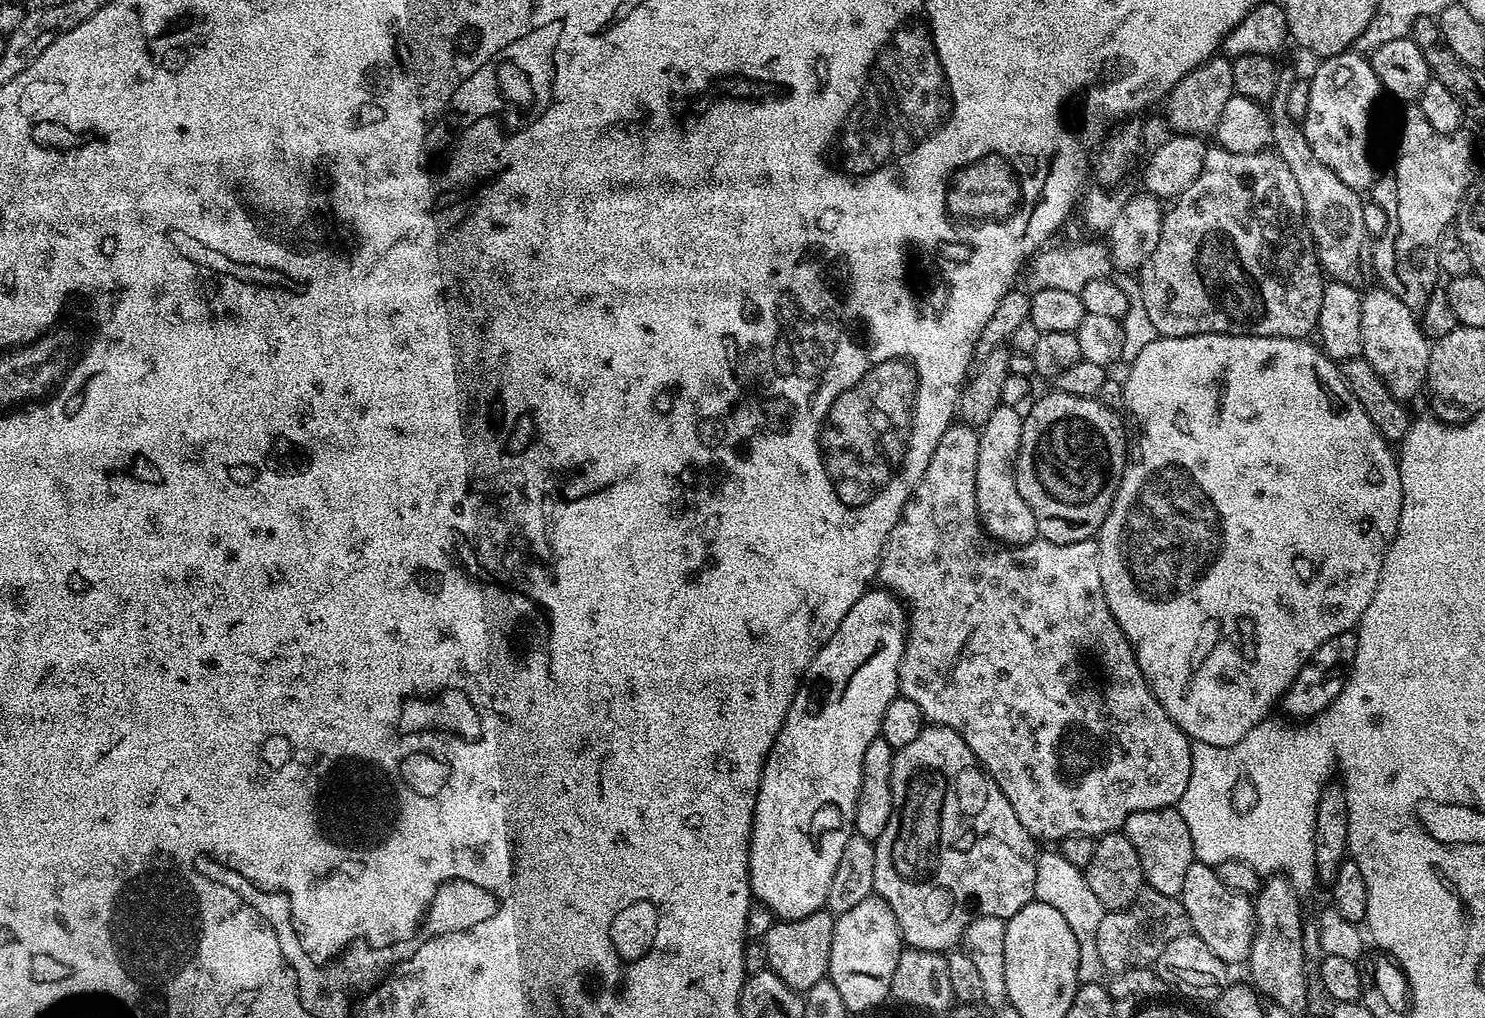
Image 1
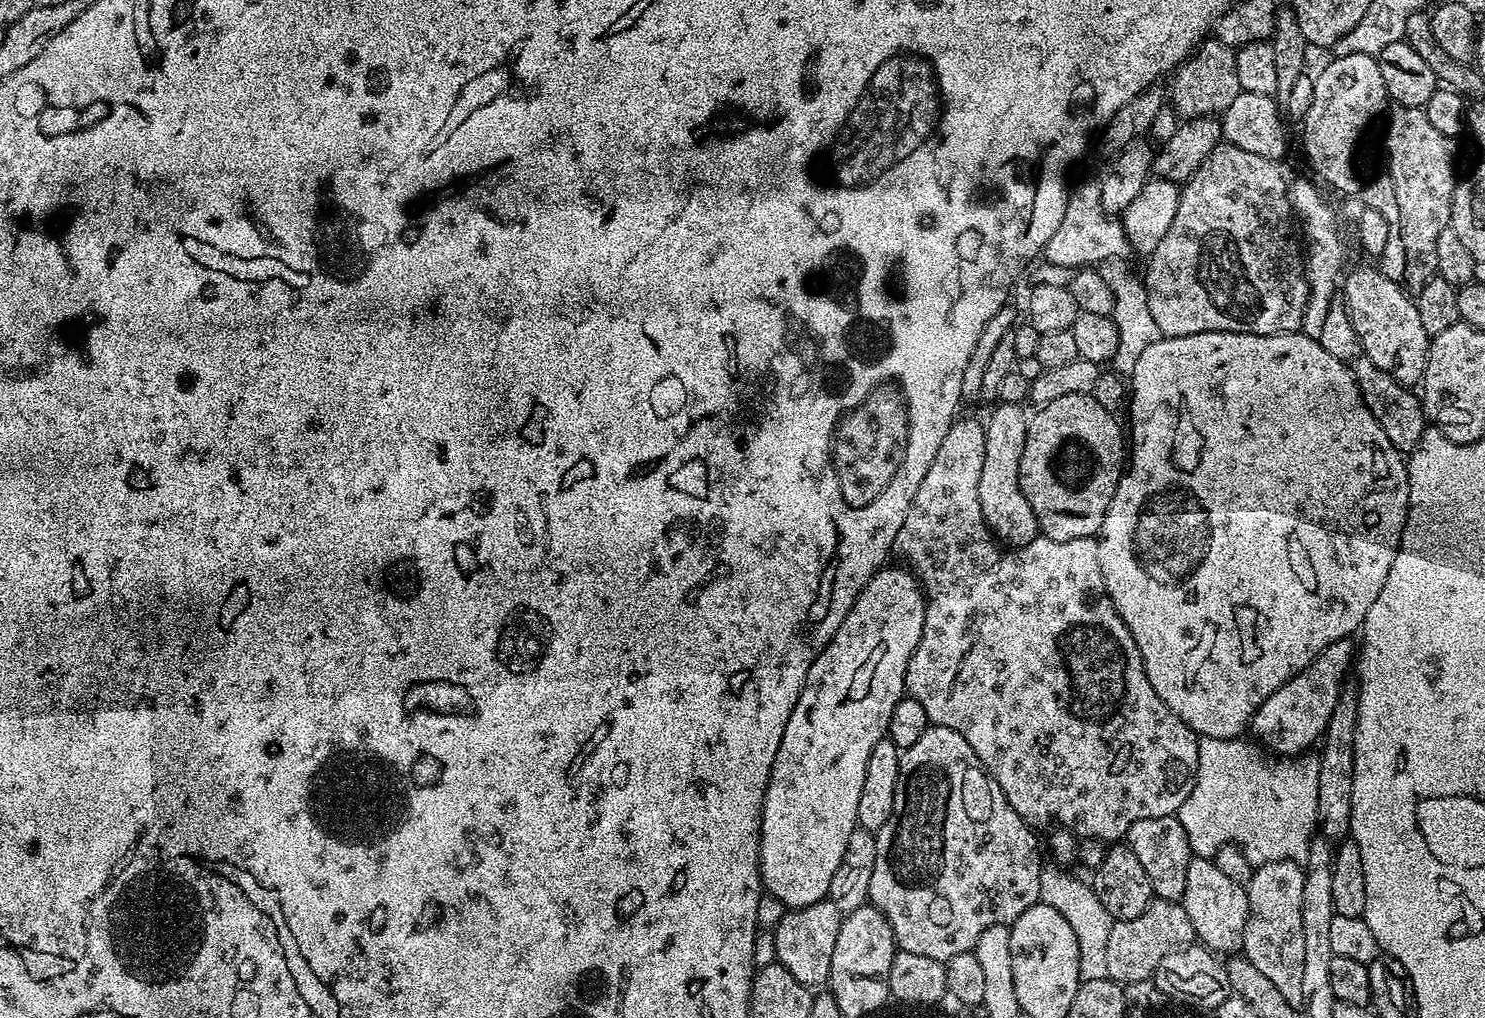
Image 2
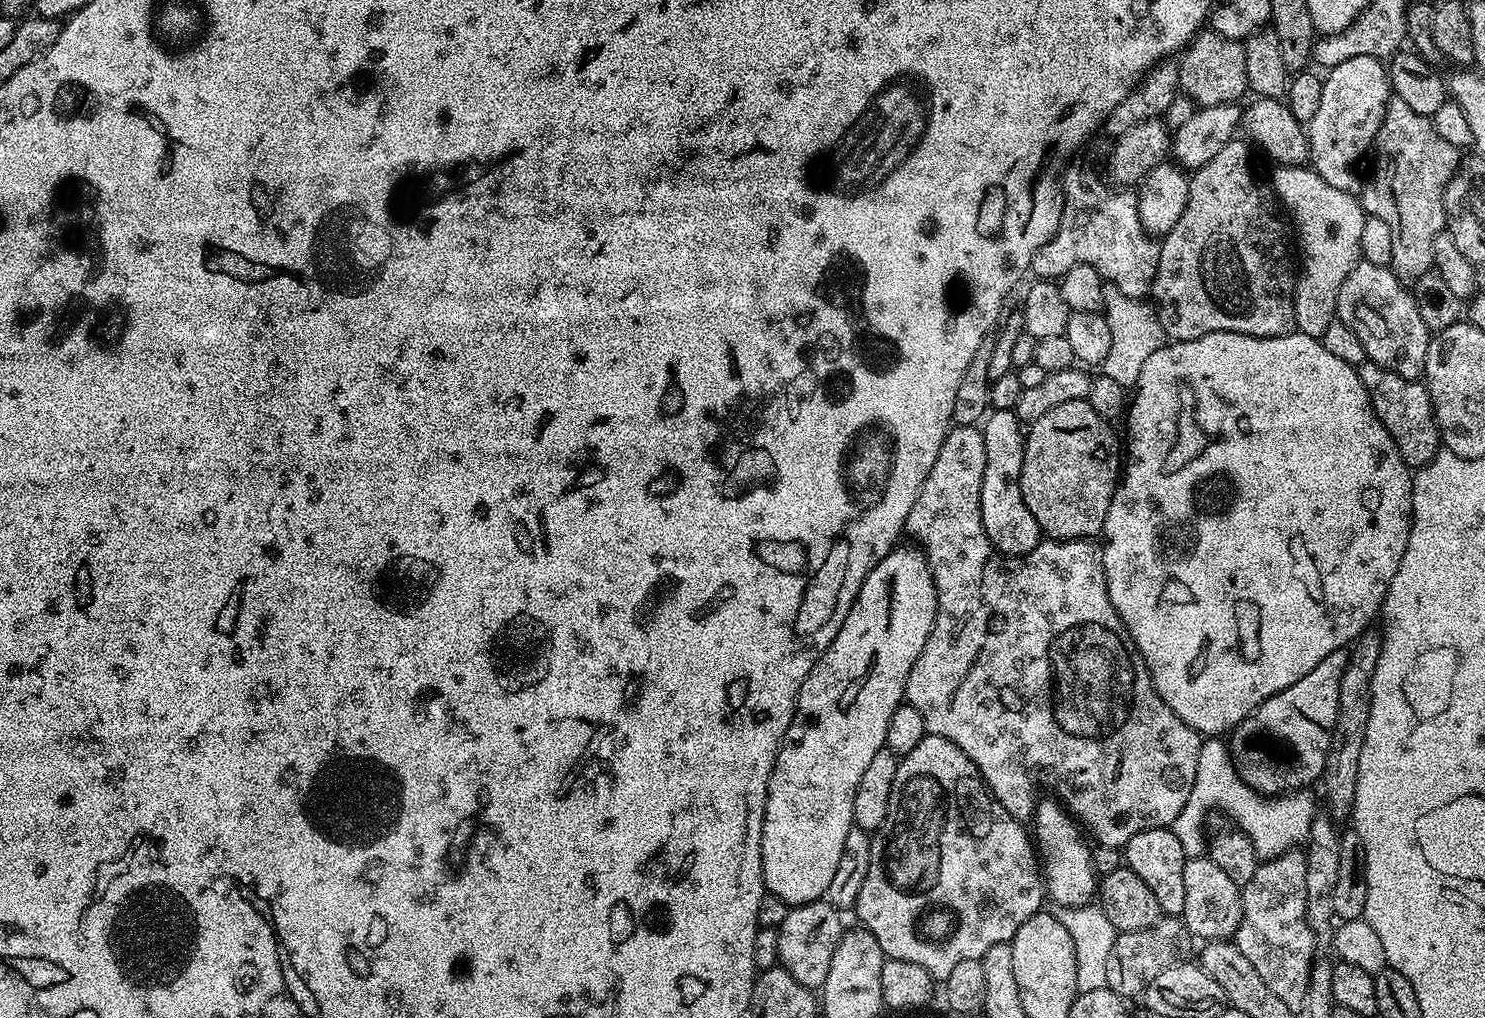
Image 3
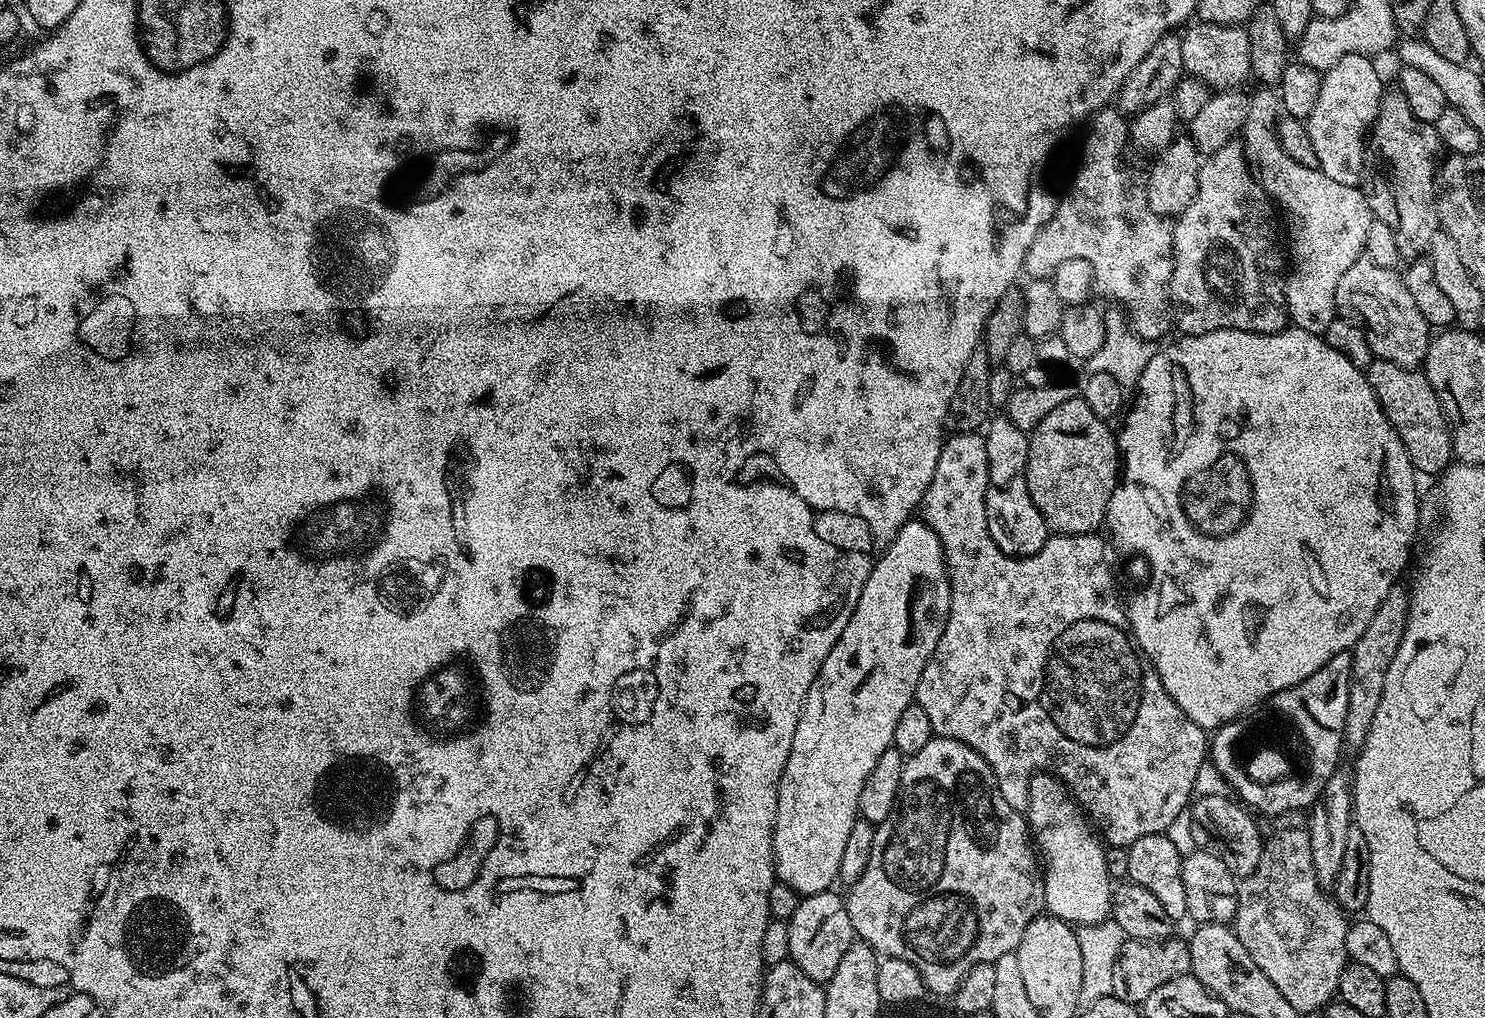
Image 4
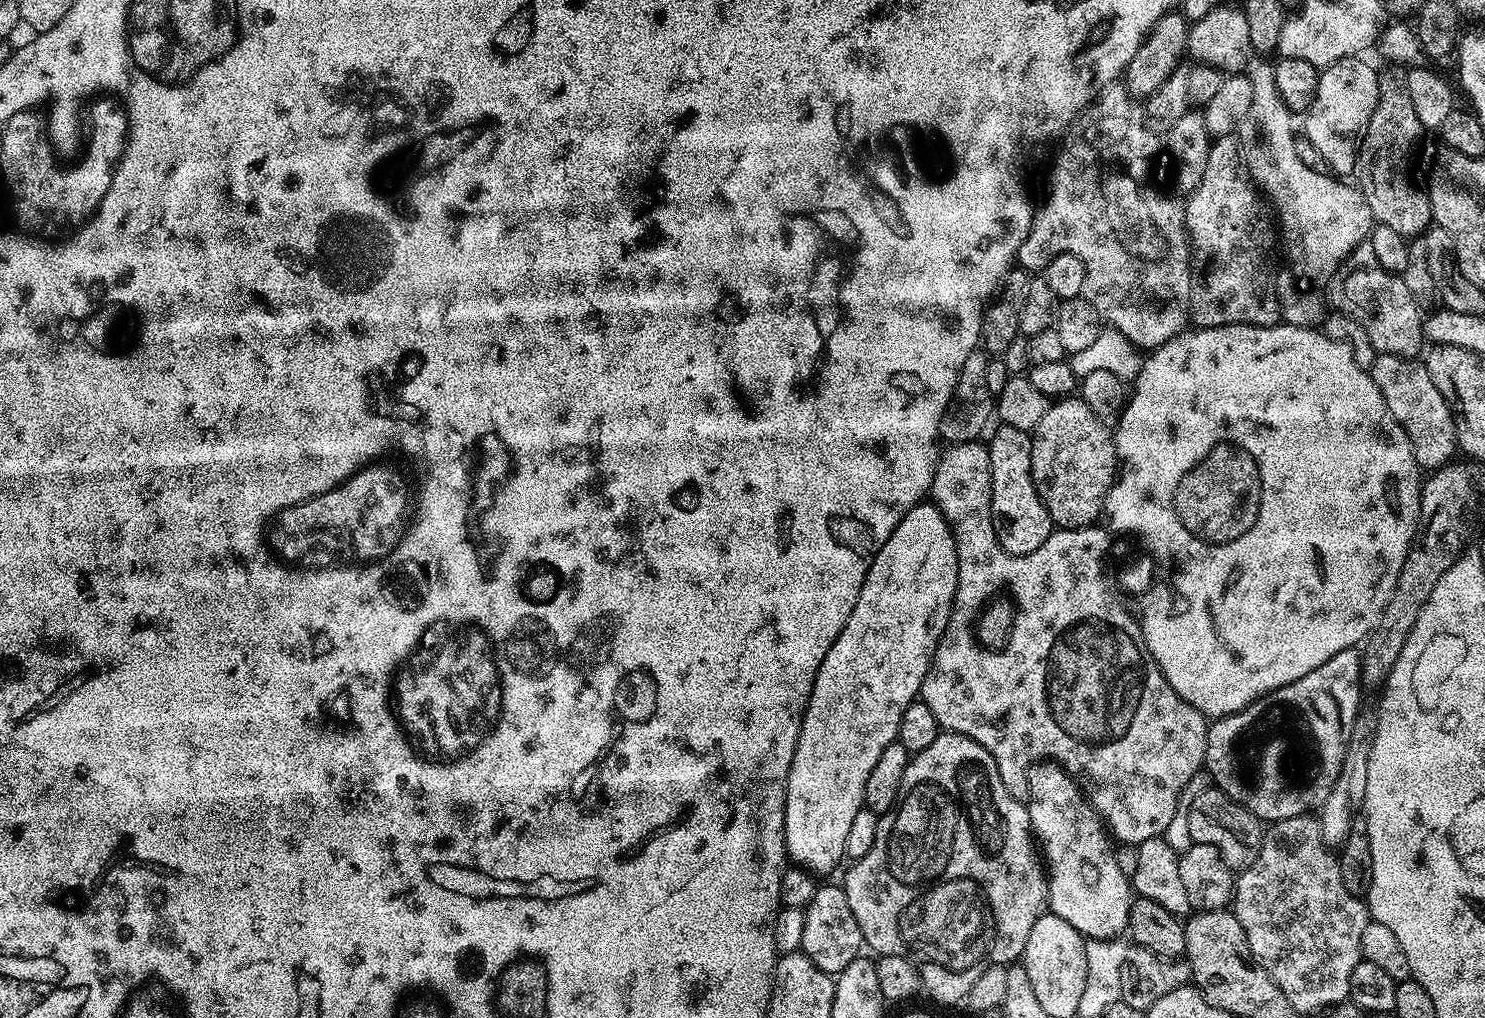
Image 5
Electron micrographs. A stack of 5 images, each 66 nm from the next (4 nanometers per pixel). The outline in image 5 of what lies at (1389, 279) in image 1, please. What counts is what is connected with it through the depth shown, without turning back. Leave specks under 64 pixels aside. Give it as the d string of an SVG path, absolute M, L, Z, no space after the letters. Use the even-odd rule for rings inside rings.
M1378 94L1378 106L1374 106L1374 114L1370 116L1364 139L1360 141L1360 155L1356 158L1355 175L1360 176L1358 187L1363 192L1366 202L1372 211L1373 221L1385 224L1396 230L1404 238L1419 237L1428 231L1433 223L1432 207L1428 201L1427 191L1412 181L1410 173L1404 169L1404 159L1420 144L1420 135L1425 135L1426 129L1418 122L1418 114L1408 112L1408 108L1384 108L1384 100L1388 96Z

